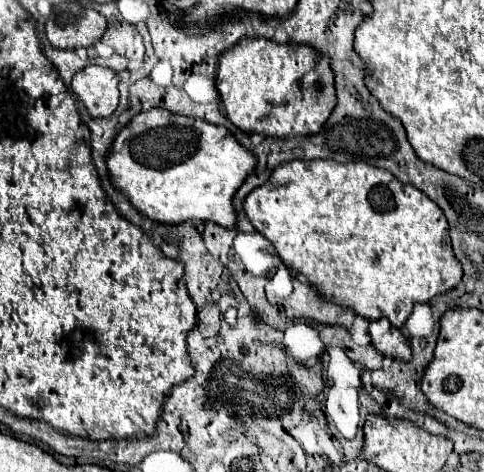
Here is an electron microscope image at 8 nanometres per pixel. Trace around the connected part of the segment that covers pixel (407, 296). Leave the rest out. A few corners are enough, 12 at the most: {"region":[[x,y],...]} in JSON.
{"region":[[289,160],[247,218],[321,298],[399,328],[463,270],[441,208]]}

